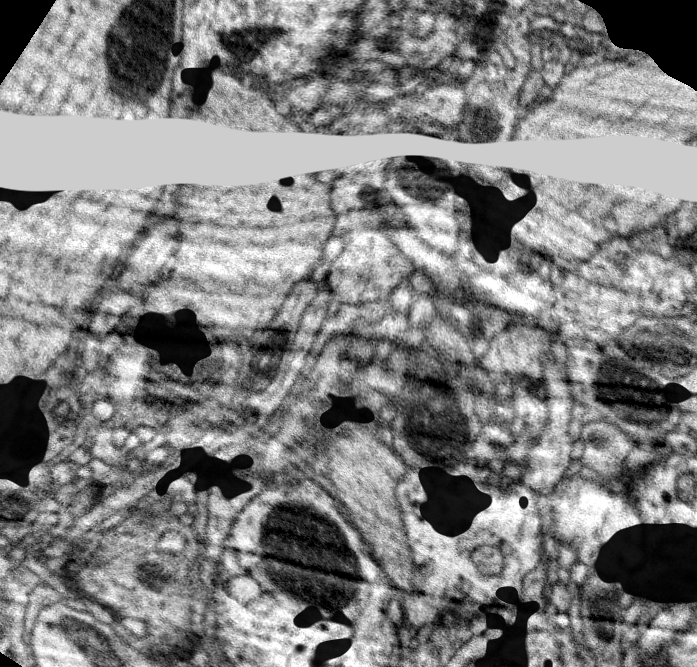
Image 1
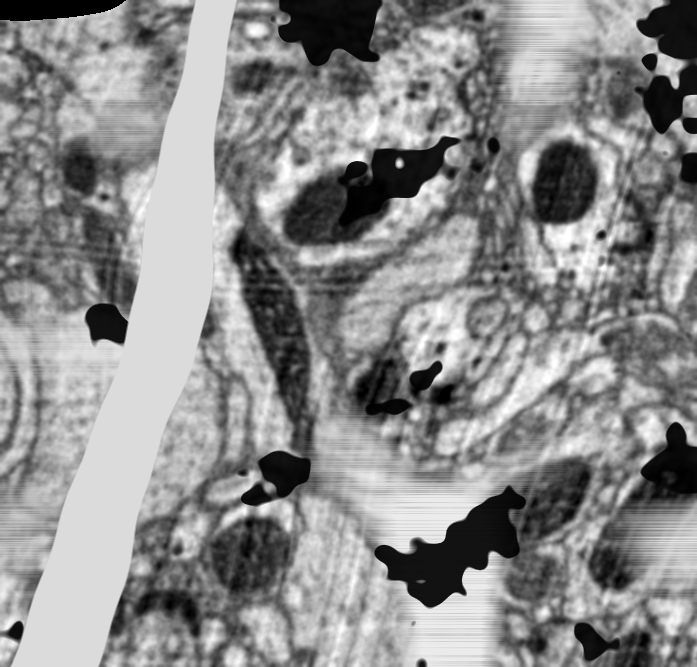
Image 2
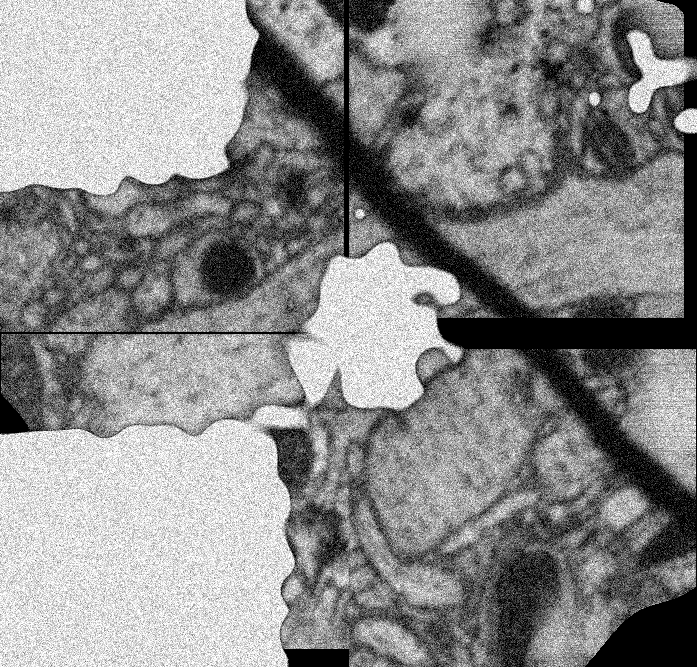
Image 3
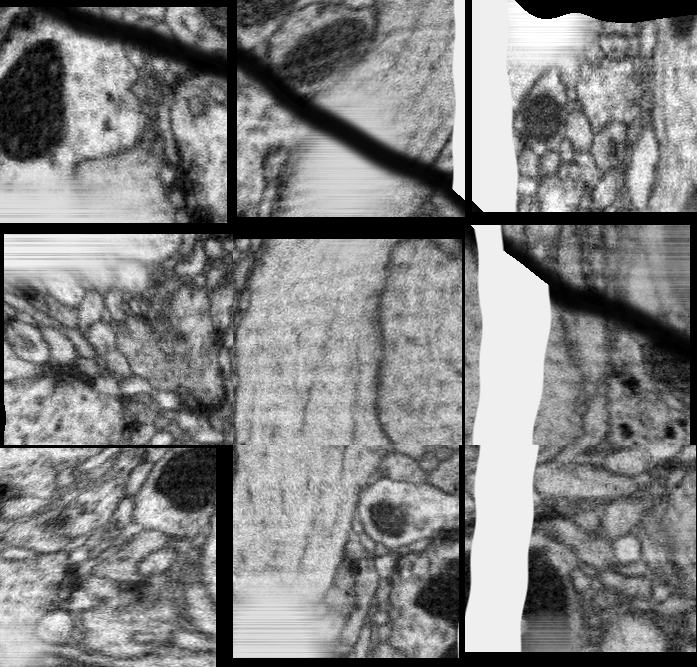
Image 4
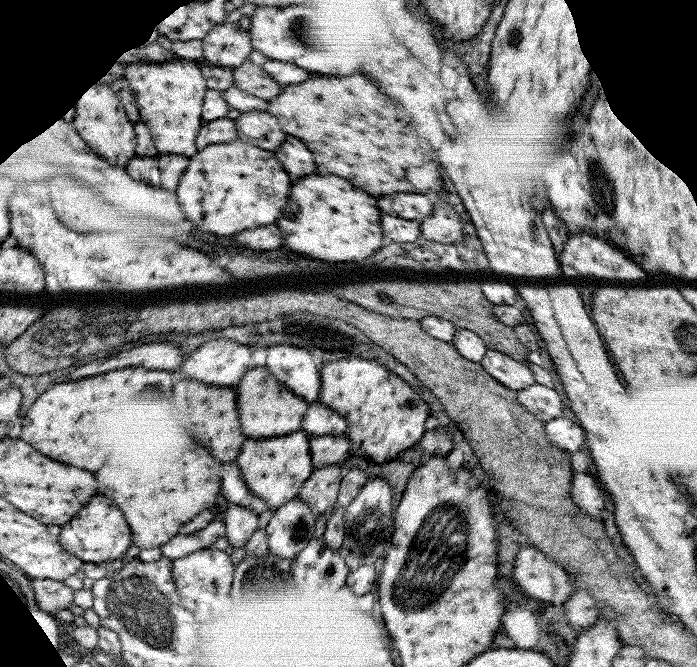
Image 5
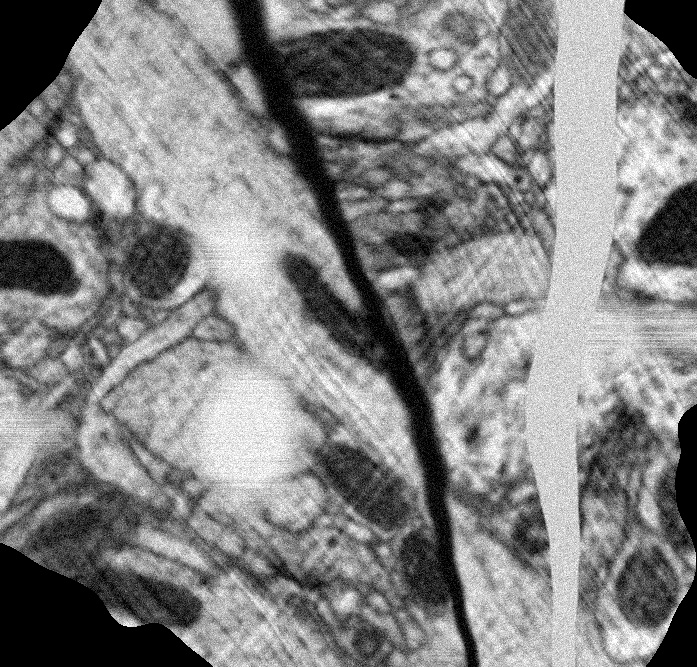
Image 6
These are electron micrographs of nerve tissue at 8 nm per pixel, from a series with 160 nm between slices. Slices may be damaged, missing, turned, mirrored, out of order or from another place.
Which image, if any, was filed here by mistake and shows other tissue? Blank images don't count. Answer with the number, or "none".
5

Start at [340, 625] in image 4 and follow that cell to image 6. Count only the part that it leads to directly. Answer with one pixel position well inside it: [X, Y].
[112, 191]

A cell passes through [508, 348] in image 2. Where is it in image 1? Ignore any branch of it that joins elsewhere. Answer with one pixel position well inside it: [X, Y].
[546, 460]

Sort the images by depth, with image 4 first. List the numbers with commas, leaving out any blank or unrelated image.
4, 3, 6, 2, 1

